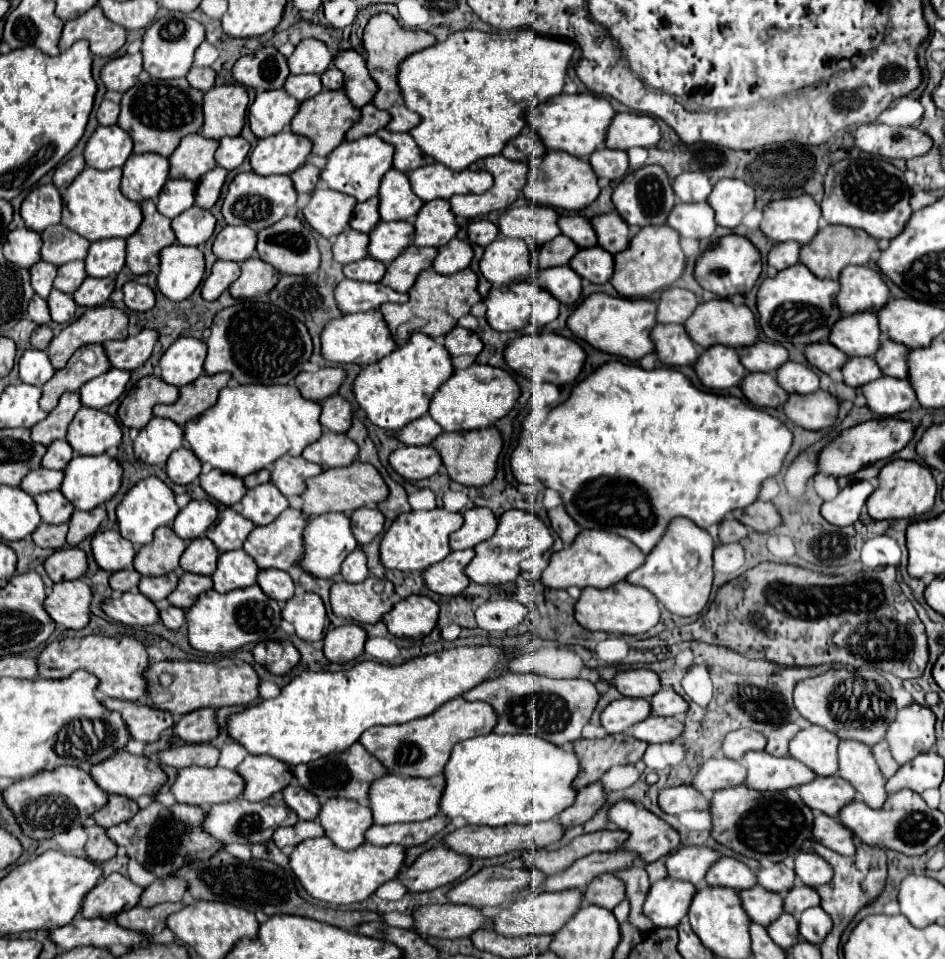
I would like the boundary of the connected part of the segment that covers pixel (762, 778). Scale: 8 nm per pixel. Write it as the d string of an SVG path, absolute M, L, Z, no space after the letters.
M748 752L742 758L742 764L748 768L748 776L744 784L760 792L788 790L800 784L808 784L816 778L816 774L810 768L800 764L792 756L774 758L768 752Z

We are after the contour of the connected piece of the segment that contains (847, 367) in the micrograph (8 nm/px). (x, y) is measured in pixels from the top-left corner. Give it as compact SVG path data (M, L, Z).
M848 358L840 370L842 370L844 382L852 388L860 388L862 384L868 384L868 382L882 376L882 372L880 372L878 364L874 362L874 358L868 358L868 360Z

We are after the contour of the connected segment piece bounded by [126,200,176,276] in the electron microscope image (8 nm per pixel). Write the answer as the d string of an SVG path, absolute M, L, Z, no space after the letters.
M152 200L140 202L142 208L142 224L136 234L126 240L126 266L132 274L148 274L158 272L158 256L164 246L176 242L176 236L170 226L170 218L162 216L156 210Z

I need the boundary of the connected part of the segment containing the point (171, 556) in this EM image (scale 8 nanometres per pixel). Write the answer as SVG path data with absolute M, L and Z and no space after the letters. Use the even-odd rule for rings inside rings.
M160 526L154 540L142 546L134 558L134 568L142 576L164 576L178 568L178 560L186 550L186 542L174 534L170 526Z

